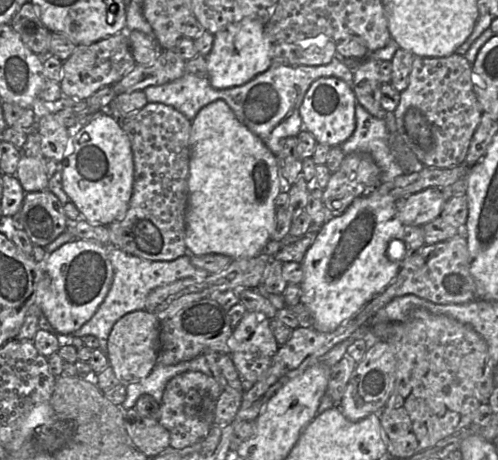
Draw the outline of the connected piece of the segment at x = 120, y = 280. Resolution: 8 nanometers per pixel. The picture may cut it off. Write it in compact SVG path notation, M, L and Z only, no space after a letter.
M117 247L106 248L113 267L111 287L94 315L78 330L73 332L72 337L95 336L99 341L99 348L107 356L108 337L114 324L127 313L145 310L146 298L153 289L183 278L203 281L210 273L194 267L190 261L192 254L188 252L172 261L151 261L130 255Z

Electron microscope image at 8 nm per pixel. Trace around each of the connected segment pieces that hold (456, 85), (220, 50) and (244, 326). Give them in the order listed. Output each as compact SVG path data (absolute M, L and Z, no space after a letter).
M453 53L441 58L414 56L409 85L394 112L396 133L428 168L448 169L465 162L482 110L471 81L472 65Z
M245 17L237 23L227 24L215 33L212 49L205 57L207 78L215 89L243 85L265 72L273 64L271 41L265 35L265 24L255 18Z
M247 311L229 340L231 358L245 385L261 379L279 349L269 319Z

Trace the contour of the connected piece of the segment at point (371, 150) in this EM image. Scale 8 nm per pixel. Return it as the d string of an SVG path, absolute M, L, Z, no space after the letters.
M357 103L355 110L356 128L353 135L341 145L345 155L354 152L369 154L381 171L380 183L394 180L404 174L391 147L391 134L384 119L378 119Z

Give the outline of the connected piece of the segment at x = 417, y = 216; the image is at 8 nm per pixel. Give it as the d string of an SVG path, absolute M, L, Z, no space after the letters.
M427 188L397 202L397 217L404 226L422 227L441 215L444 204L441 189Z

